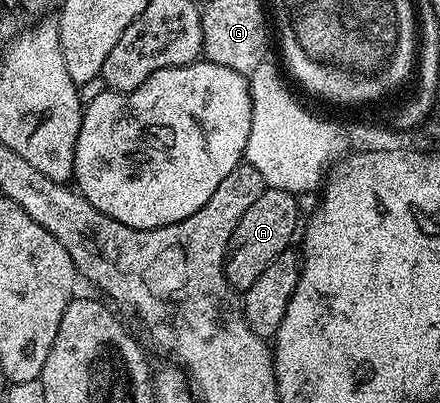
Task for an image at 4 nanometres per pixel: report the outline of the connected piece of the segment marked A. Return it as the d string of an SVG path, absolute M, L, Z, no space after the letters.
M268 187L262 192L260 199L256 199L256 203L252 203L252 207L248 207L248 211L244 211L244 219L240 219L240 223L236 223L236 231L232 231L232 239L226 249L226 278L233 289L245 291L248 287L252 287L252 283L256 283L256 279L260 279L260 275L264 275L266 268L285 249L291 248L292 242L290 240L293 237L295 240L300 229L300 221L298 225L298 201L299 198L295 194Z

